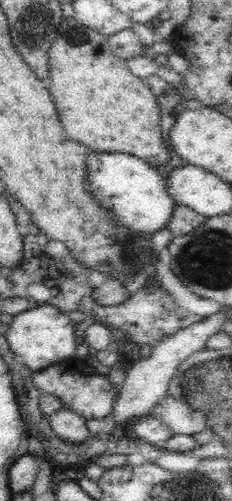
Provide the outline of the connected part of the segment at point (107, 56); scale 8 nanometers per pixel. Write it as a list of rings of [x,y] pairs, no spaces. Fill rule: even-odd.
[[[74,16],[63,17],[58,29],[60,34],[48,50],[50,79],[46,86],[58,108],[66,136],[88,146],[91,151],[124,152],[144,160],[154,168],[158,168],[158,164],[166,164],[170,160],[170,152],[162,137],[160,105],[150,87],[130,72],[127,60],[114,55],[109,37],[80,24]]]

